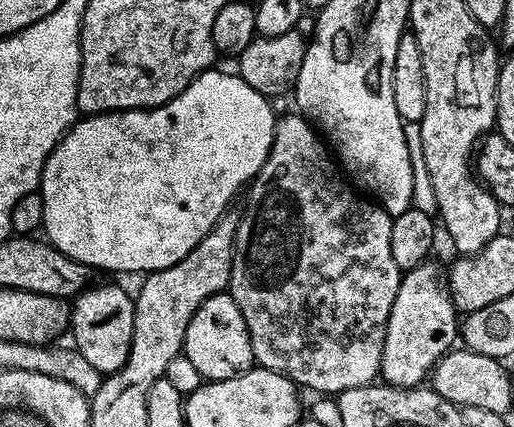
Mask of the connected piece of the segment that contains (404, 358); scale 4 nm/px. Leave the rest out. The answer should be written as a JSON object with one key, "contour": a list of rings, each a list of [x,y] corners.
{"contour":[[[435,260],[417,264],[417,268],[400,277],[397,300],[393,300],[393,312],[389,312],[379,369],[382,381],[388,386],[408,388],[426,383],[435,365],[456,345],[460,334],[461,318],[447,288],[444,267],[439,267]]]}

